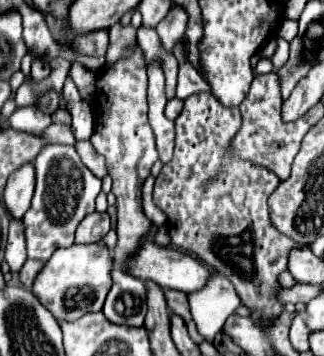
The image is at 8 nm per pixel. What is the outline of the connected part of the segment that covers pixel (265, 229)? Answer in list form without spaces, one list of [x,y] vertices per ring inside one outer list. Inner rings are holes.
[[[196,93],[184,101],[184,109],[176,119],[176,147],[174,157],[170,163],[166,163],[156,177],[154,185],[154,203],[168,215],[168,231],[172,237],[172,243],[194,257],[198,257],[202,263],[210,265],[218,273],[222,273],[226,279],[232,281],[238,295],[242,297],[242,303],[252,307],[254,319],[272,319],[282,313],[282,305],[274,299],[278,285],[278,275],[286,271],[286,259],[288,251],[294,247],[300,247],[292,239],[280,235],[276,227],[270,223],[268,217],[268,197],[274,193],[274,189],[280,185],[280,179],[266,167],[256,167],[250,161],[238,159],[232,149],[234,133],[238,133],[238,127],[242,125],[242,115],[236,107],[228,109],[222,107],[214,95],[210,93]],[[222,159],[234,159],[228,165],[222,165]]]

